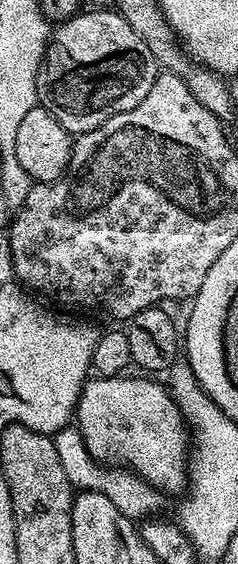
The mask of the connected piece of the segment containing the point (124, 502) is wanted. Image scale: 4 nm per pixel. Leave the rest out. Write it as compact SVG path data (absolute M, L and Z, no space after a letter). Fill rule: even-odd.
M70 425L60 428L52 436L55 445L55 453L59 453L59 462L63 464L63 473L67 473L67 481L78 492L94 491L103 493L119 513L123 513L128 519L134 521L144 520L152 516L161 507L162 492L156 487L151 486L146 479L140 479L136 471L128 469L118 469L115 467L106 467L105 464L97 462L89 456L89 450L85 447L85 442L81 432L76 426Z

